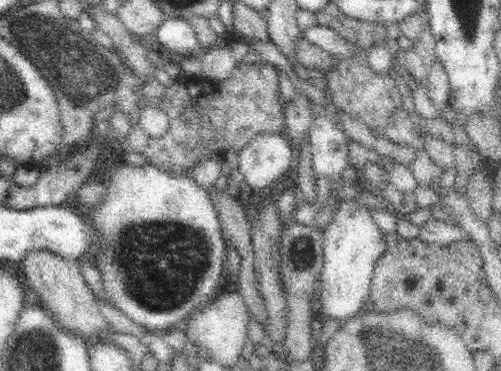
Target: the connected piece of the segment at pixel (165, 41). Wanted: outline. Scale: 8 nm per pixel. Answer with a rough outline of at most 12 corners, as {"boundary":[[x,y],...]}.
{"boundary":[[166,18],[154,34],[167,56],[202,52],[186,18]]}

